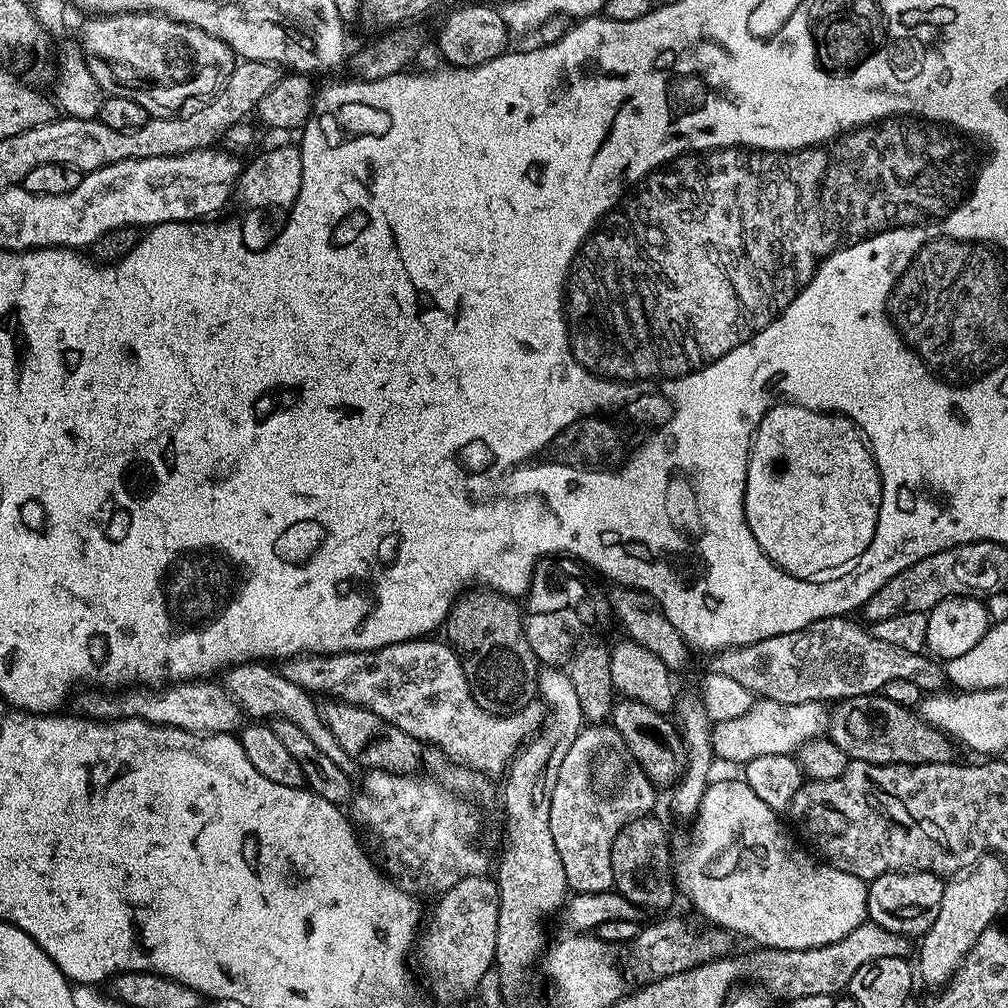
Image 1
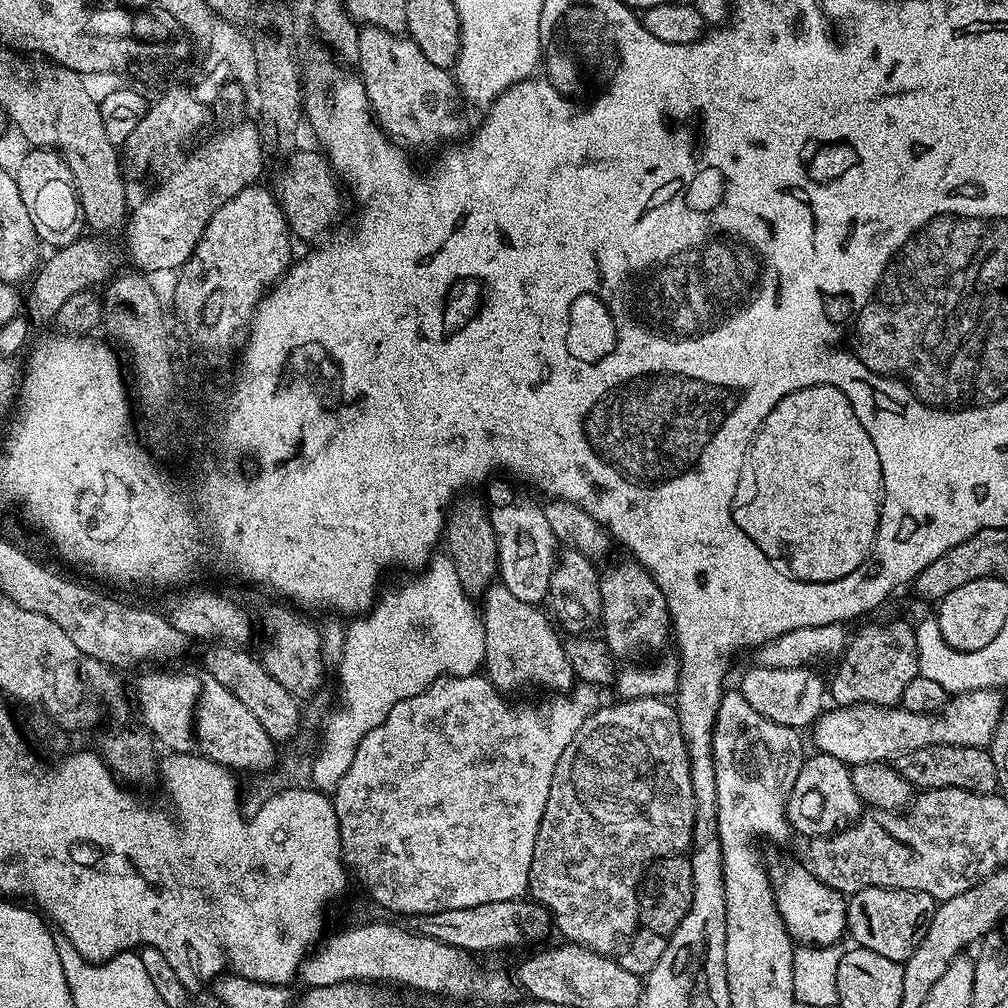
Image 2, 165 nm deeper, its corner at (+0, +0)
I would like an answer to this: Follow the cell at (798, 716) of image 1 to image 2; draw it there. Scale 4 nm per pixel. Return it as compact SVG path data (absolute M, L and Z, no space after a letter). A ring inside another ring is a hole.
M994 688L961 692L953 695L935 714L911 712L903 706L884 708L880 704L832 706L816 717L810 731L816 752L830 754L849 766L879 760L894 762L910 750L922 750L922 746L935 744L988 748L1000 715L1006 711L1003 695L1003 691Z

